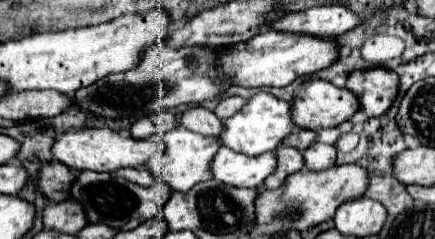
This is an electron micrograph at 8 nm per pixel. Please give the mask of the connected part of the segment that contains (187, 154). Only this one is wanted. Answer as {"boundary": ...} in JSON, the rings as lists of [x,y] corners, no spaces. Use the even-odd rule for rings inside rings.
{"boundary":[[[176,127],[172,131],[164,133],[162,139],[166,143],[166,151],[160,157],[152,157],[146,167],[154,175],[158,175],[162,181],[166,181],[172,187],[172,191],[186,193],[198,181],[210,179],[210,161],[214,159],[214,153],[220,149],[218,137],[206,137],[206,135],[200,135],[200,133]]]}

